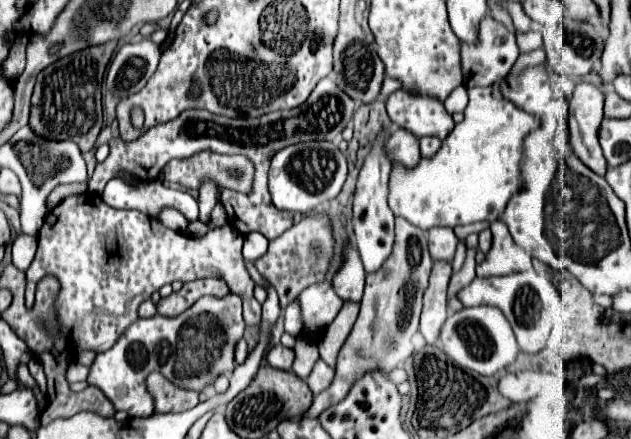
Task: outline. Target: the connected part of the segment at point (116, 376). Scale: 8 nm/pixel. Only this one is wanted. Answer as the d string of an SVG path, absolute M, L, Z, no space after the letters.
M227 294L225 298L203 296L187 312L177 318L155 314L153 318L137 318L123 336L107 350L95 356L89 366L87 382L103 390L117 410L127 410L131 416L151 416L153 398L145 390L149 372L159 370L181 388L205 390L219 374L235 368L233 348L243 336L245 322L241 314L241 298Z

